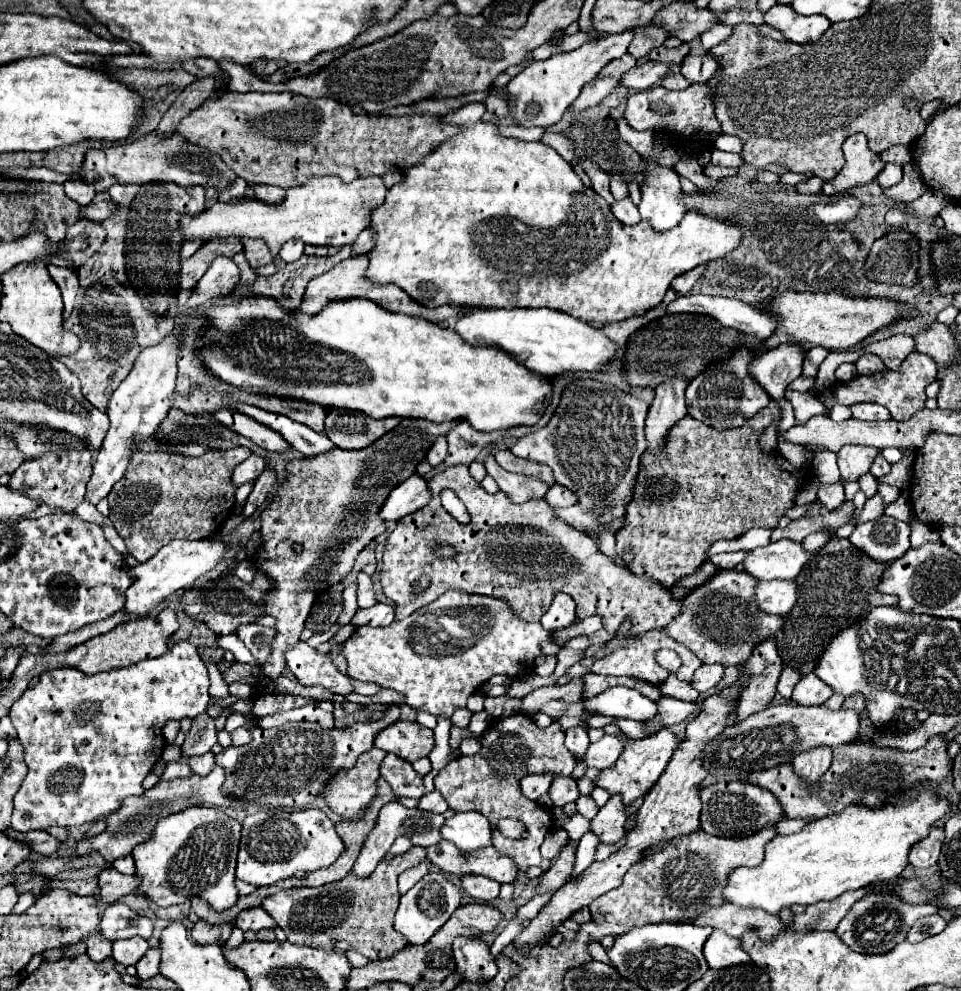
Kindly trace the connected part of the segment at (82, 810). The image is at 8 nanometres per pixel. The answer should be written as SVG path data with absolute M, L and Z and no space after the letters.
M187 640L173 645L160 657L95 676L87 676L77 668L57 668L41 674L39 684L25 690L9 710L29 766L23 784L13 798L11 828L17 832L31 832L49 826L81 826L109 816L127 796L141 796L141 782L165 750L163 726L169 720L193 720L207 710L207 704L207 666L195 644Z

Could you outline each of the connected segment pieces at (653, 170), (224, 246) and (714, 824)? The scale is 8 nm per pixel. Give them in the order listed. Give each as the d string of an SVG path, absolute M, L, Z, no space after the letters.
M643 160L643 166L647 184L641 192L641 218L659 232L671 230L685 216L679 174L673 168L657 166L651 160Z
M235 236L227 238L227 240L209 240L191 258L181 262L181 288L183 290L193 290L195 284L199 282L199 278L205 274L207 266L211 266L211 262L217 256L233 258L241 250L243 250L243 244Z
M723 780L713 786L707 786L701 790L701 800L703 800L703 812L701 812L703 832L713 836L745 838L783 818L783 808L769 790L741 780L729 780L729 782Z

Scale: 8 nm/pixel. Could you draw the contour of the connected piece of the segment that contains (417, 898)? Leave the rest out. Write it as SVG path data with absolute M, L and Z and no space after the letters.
M443 872L425 874L407 894L401 896L401 904L395 914L395 930L401 932L409 944L425 944L461 906L461 888L447 880Z

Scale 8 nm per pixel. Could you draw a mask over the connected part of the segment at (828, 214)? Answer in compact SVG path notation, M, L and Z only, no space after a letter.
M841 198L833 204L827 204L827 206L813 206L817 218L825 224L835 224L835 222L847 222L847 220L853 220L859 210L861 210L861 204L857 198Z

